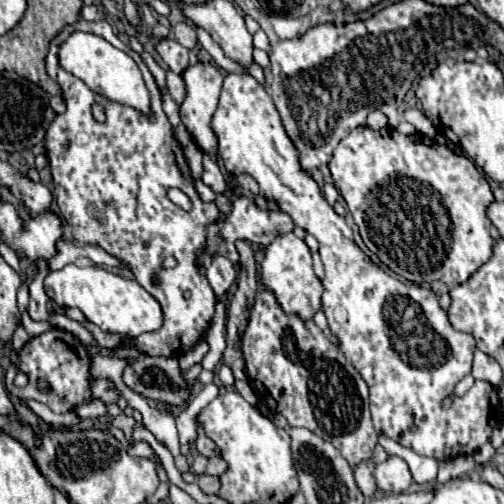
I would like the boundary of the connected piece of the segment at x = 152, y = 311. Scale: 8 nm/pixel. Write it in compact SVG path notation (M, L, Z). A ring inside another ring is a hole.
M66 264L62 270L54 270L44 278L44 290L60 308L82 310L82 314L104 332L138 336L142 332L154 332L162 326L160 304L136 280L108 272L100 266Z

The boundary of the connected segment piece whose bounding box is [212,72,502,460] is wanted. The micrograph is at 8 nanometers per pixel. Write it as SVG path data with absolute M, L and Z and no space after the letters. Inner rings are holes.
M226 74L212 126L218 140L218 156L222 158L224 168L234 176L244 172L250 174L260 186L260 196L278 202L280 210L290 214L296 226L302 226L320 242L320 258L326 270L326 276L322 280L322 310L328 318L332 334L338 338L338 350L362 374L364 382L370 388L370 412L376 432L396 440L406 448L412 448L422 456L432 456L436 460L452 458L458 454L474 454L480 446L490 442L492 430L502 420L496 388L488 382L474 380L474 386L464 396L454 398L454 386L472 370L470 362L476 348L474 338L450 326L446 312L440 308L438 298L430 288L412 282L400 282L398 278L388 276L356 246L346 220L338 216L324 200L318 184L310 178L310 174L302 172L298 152L284 132L274 100L266 88L250 74ZM446 398L452 398L450 408L444 408Z

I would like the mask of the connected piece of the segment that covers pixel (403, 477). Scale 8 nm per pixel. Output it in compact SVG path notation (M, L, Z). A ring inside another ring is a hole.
M388 456L384 462L376 464L376 482L378 488L392 494L402 494L412 484L412 474L408 470L408 464L398 456Z

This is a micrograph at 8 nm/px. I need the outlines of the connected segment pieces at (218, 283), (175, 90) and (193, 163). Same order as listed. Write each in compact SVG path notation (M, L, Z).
M212 256L212 266L206 270L206 278L216 292L216 298L222 298L226 290L236 284L236 270L224 256Z
M166 70L166 86L172 94L172 98L180 104L184 100L184 82L180 74L174 74L172 70Z
M188 144L184 148L184 158L186 158L188 166L190 166L192 176L196 176L196 172L202 172L202 152L198 150L196 144Z

